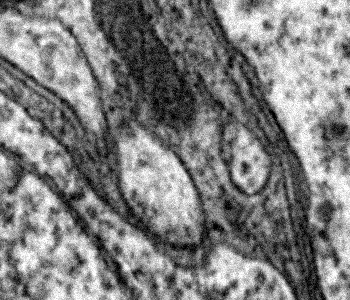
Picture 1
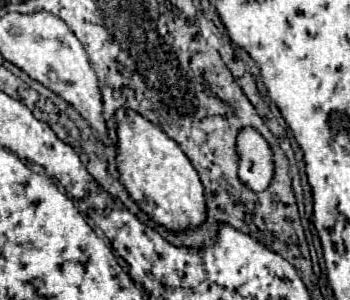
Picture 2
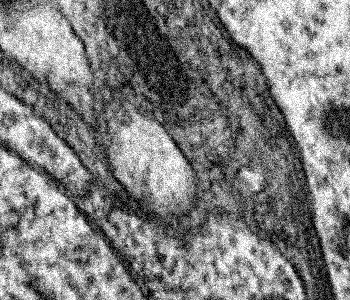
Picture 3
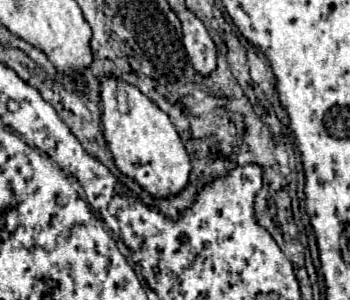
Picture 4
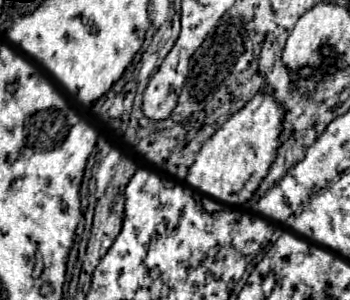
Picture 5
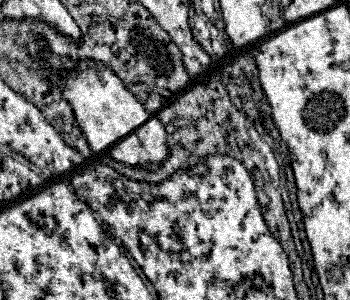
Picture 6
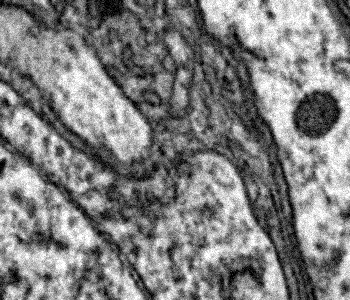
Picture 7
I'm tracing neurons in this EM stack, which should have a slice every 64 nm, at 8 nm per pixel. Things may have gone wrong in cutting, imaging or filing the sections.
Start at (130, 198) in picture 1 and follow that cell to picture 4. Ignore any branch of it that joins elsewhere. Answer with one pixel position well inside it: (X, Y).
(145, 146)

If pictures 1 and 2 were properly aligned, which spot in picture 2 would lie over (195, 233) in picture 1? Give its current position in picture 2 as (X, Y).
(205, 231)

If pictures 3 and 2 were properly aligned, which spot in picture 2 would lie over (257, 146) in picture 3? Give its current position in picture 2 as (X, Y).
(257, 146)

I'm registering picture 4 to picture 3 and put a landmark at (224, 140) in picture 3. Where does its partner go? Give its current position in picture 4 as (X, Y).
(228, 135)

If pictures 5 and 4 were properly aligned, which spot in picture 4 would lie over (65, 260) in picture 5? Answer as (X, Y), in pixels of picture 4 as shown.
(318, 250)

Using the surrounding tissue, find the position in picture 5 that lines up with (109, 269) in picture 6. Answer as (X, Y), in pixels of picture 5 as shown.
(268, 281)

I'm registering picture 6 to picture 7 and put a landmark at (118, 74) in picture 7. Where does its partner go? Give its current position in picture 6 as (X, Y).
(140, 92)

